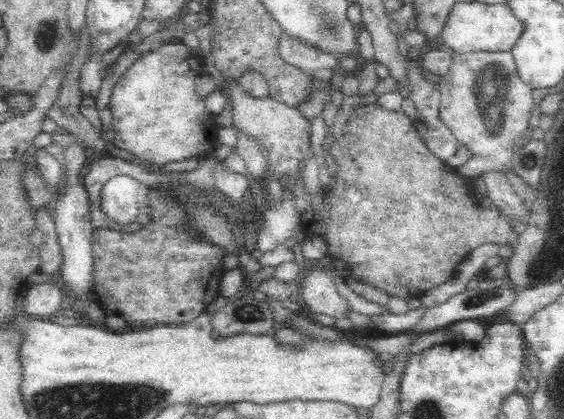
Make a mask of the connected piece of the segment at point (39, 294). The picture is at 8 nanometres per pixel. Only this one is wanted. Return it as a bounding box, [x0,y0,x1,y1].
[24,278,64,315]

